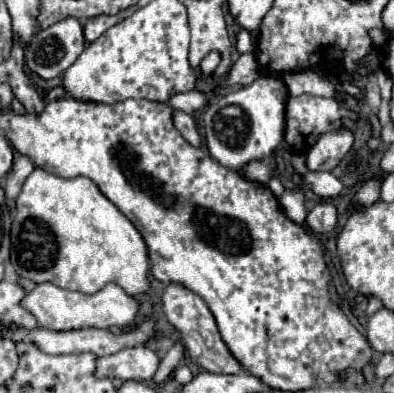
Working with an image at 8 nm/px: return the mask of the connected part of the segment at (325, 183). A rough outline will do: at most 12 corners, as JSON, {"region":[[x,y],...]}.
{"region":[[303,155],[293,167],[319,197],[337,197],[343,183],[333,173],[313,173]]}

